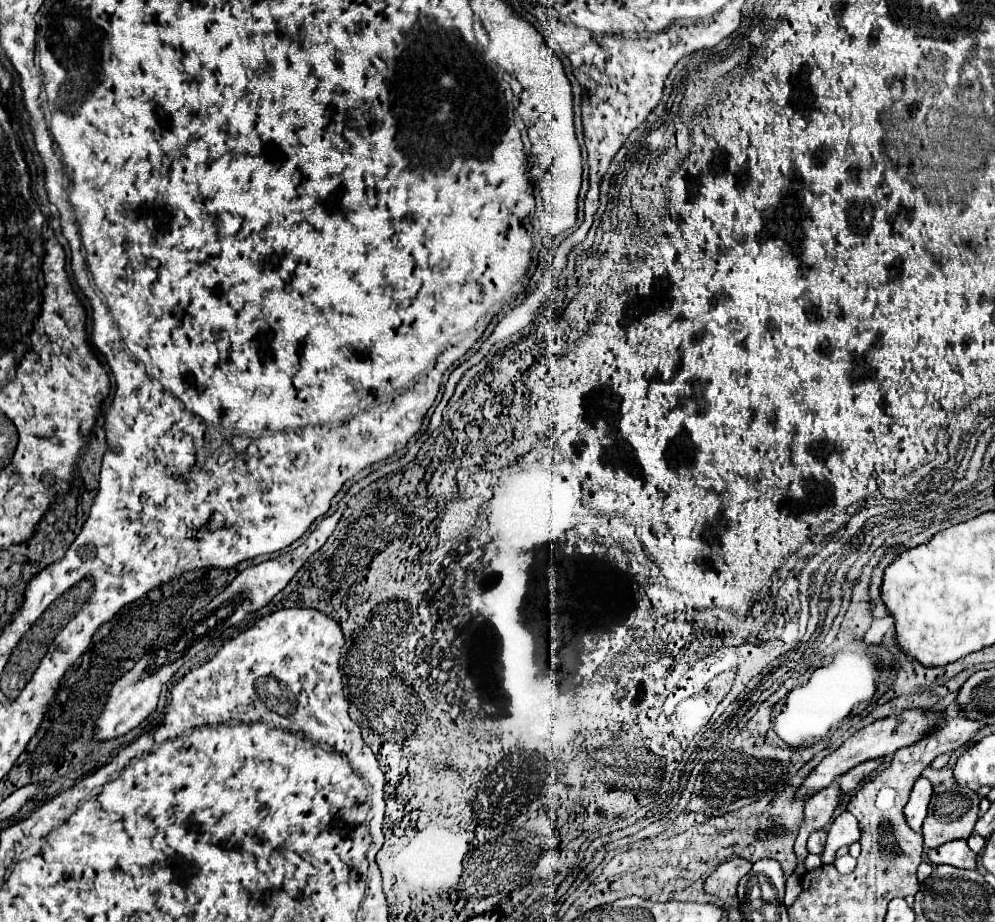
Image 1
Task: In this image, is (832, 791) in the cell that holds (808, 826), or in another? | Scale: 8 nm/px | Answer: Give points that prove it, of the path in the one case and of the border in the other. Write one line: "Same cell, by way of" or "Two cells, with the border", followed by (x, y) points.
Same cell, by way of (820, 820)

